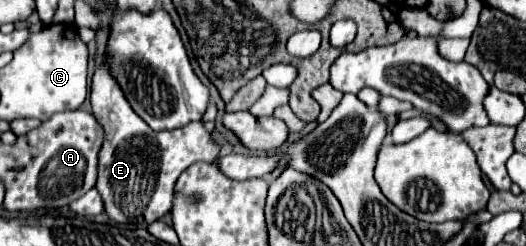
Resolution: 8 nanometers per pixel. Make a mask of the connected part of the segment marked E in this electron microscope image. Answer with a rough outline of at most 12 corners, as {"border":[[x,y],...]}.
{"border":[[105,59],[97,191],[117,223],[171,213],[179,175],[213,161],[201,121],[155,133]]}

